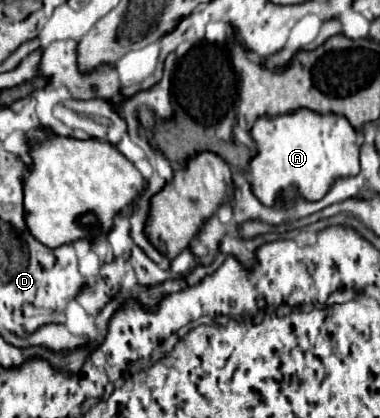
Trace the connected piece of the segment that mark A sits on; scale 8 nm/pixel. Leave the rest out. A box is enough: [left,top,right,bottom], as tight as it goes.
[247,108,359,206]

